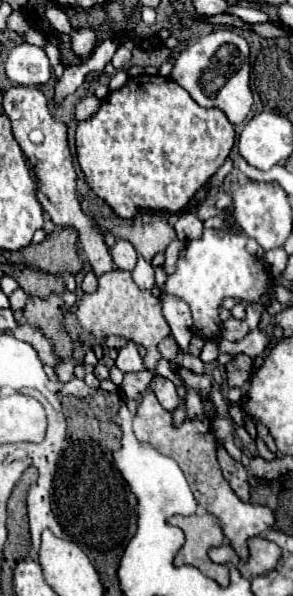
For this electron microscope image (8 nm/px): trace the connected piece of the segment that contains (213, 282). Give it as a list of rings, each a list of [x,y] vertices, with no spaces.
[[[205,229],[201,239],[187,243],[185,253],[177,261],[175,273],[165,281],[167,293],[173,293],[189,303],[195,335],[203,339],[213,341],[221,335],[223,323],[219,319],[219,307],[225,297],[247,299],[263,305],[269,301],[269,271],[259,257],[247,253],[245,243],[247,235],[243,233]]]

